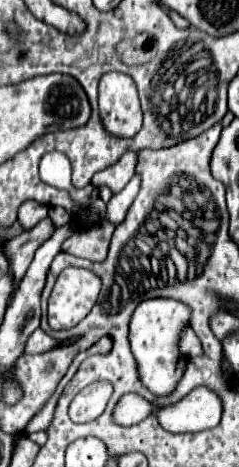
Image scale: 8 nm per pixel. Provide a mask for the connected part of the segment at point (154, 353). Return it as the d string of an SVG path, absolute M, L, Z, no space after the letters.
M146 299L136 307L130 319L128 339L132 355L136 359L138 377L142 385L148 387L150 393L154 393L156 397L170 395L178 387L186 371L186 355L182 355L182 351L178 349L178 339L182 329L188 327L188 323L190 307L176 299Z

